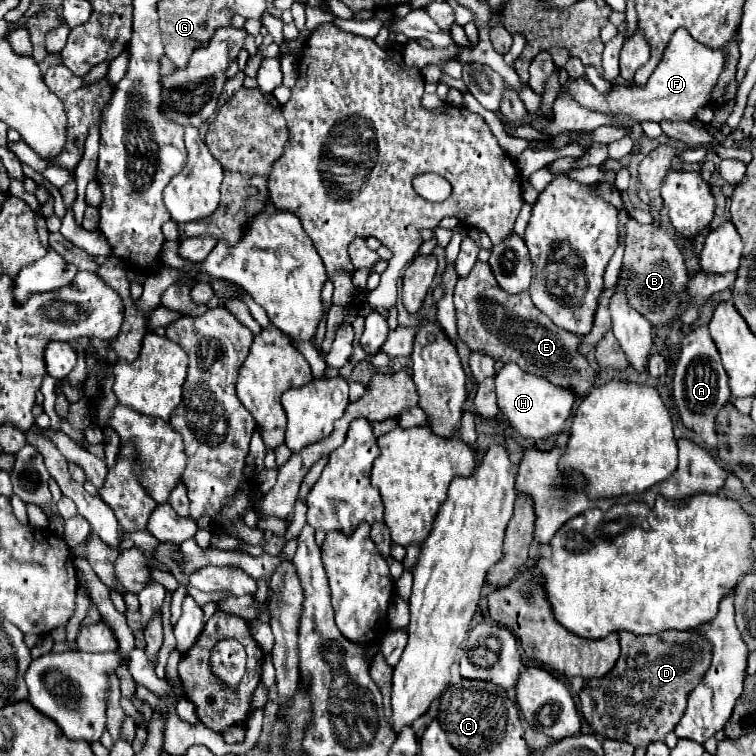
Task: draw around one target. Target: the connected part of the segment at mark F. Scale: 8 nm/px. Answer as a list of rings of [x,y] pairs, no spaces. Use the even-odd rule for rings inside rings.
[[[681,27],[673,33],[661,63],[657,65],[657,69],[653,71],[653,75],[649,77],[649,81],[643,87],[639,87],[635,83],[631,83],[631,85],[619,83],[619,85],[611,85],[605,93],[601,93],[587,77],[577,77],[577,79],[567,77],[565,83],[561,83],[557,97],[561,93],[567,93],[585,109],[599,111],[605,115],[621,113],[621,115],[629,117],[631,121],[639,121],[639,123],[663,121],[663,119],[689,121],[691,117],[695,117],[695,111],[699,107],[709,103],[709,93],[711,93],[713,85],[717,83],[723,63],[725,63],[725,59],[719,49],[709,49],[709,47],[701,45],[699,41],[695,41],[689,35],[689,31],[685,31]]]

